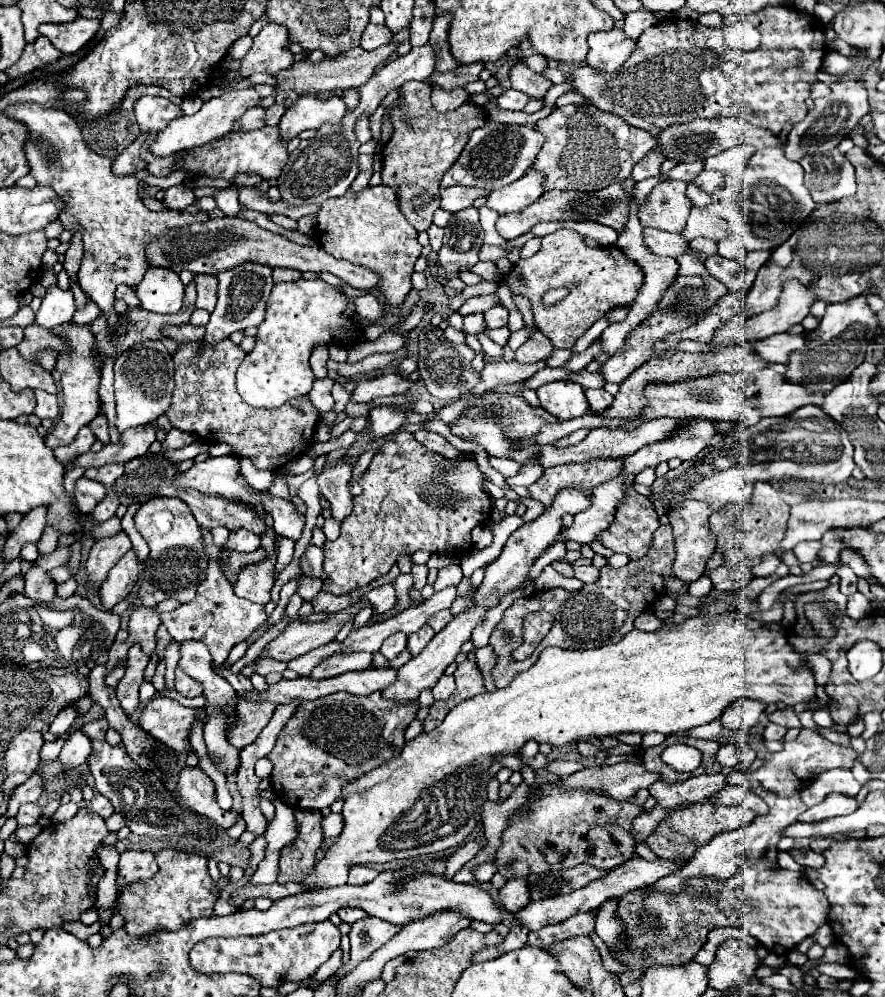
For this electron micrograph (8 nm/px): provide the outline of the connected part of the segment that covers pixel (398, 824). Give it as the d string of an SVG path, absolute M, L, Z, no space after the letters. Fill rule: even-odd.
M738 610L716 616L694 616L658 632L632 630L620 642L594 650L560 650L548 646L542 650L536 664L526 672L520 672L510 686L460 702L448 712L440 726L408 740L400 756L386 760L380 768L374 768L356 780L350 780L342 788L342 834L302 884L308 890L316 884L332 888L346 884L348 870L354 864L412 860L422 858L424 854L458 848L478 826L480 808L488 800L486 786L492 778L490 766L498 756L518 754L528 740L564 748L580 740L624 732L660 732L670 736L678 730L718 720L724 708L740 698L762 700L766 704L784 702L786 706L808 702L814 696L814 674L805 660L804 656L792 650L784 632L772 632L764 622L750 620Z

